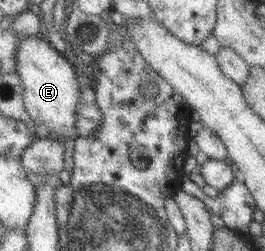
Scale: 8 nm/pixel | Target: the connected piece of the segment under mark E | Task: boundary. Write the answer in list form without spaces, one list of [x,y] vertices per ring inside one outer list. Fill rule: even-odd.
[[[36,33],[33,37],[21,37],[19,51],[17,51],[17,72],[23,80],[25,90],[24,104],[33,120],[37,125],[45,125],[49,128],[51,136],[65,140],[67,136],[73,135],[73,138],[79,137],[79,101],[81,101],[81,90],[77,75],[79,69],[71,61],[65,58],[57,48],[51,46],[51,42],[45,37],[44,33]]]

